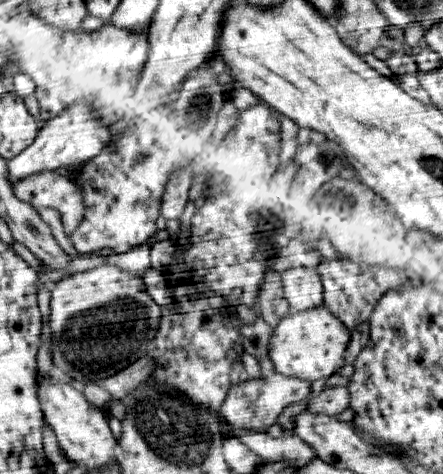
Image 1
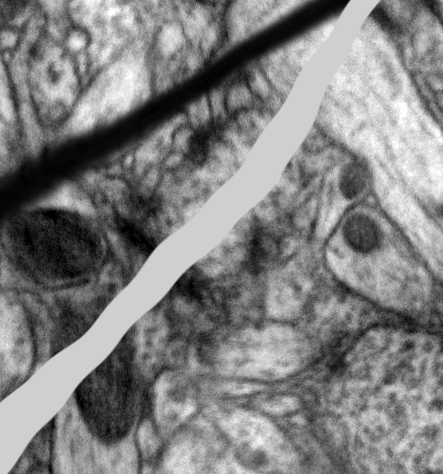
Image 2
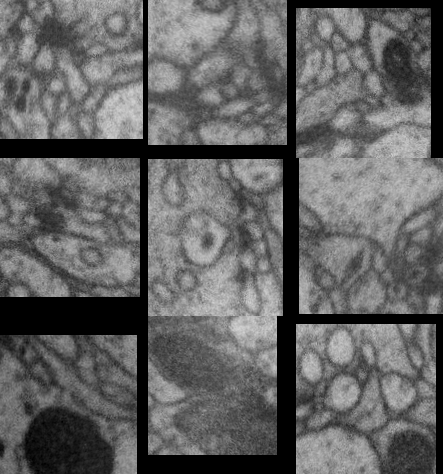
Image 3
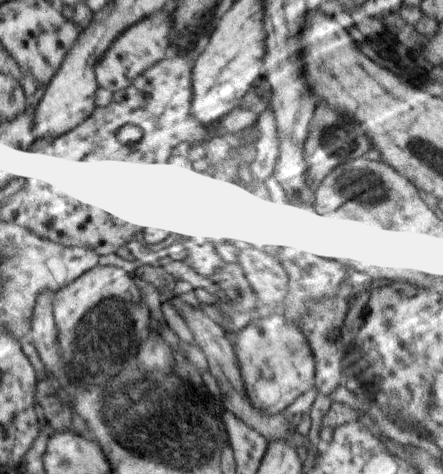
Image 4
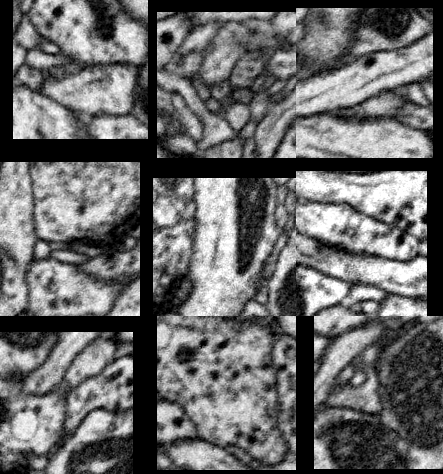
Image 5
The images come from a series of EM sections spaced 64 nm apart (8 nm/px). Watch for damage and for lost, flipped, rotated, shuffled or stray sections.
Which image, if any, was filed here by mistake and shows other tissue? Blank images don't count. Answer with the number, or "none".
3

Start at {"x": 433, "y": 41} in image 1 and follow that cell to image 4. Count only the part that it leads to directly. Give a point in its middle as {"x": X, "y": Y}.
{"x": 438, "y": 5}

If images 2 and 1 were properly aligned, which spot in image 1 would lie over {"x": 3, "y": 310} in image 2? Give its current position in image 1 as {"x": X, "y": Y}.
{"x": 70, "y": 410}

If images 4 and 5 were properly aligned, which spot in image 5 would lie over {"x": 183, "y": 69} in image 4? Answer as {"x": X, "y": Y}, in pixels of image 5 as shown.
{"x": 356, "y": 179}

